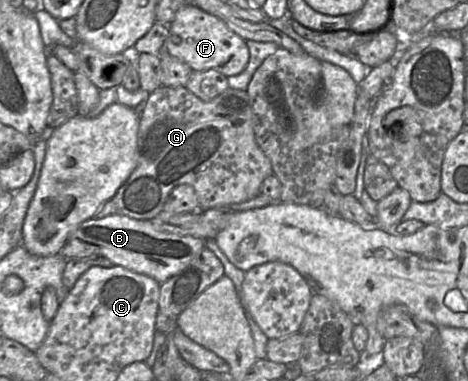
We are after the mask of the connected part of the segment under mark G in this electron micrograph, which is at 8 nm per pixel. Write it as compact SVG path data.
M160 86L150 93L140 114L137 148L135 170L94 218L125 215L151 220L163 210L173 188L181 184L195 189L204 211L242 203L261 194L263 181L273 174L270 160L255 140L249 96L232 88L204 102L185 86Z

